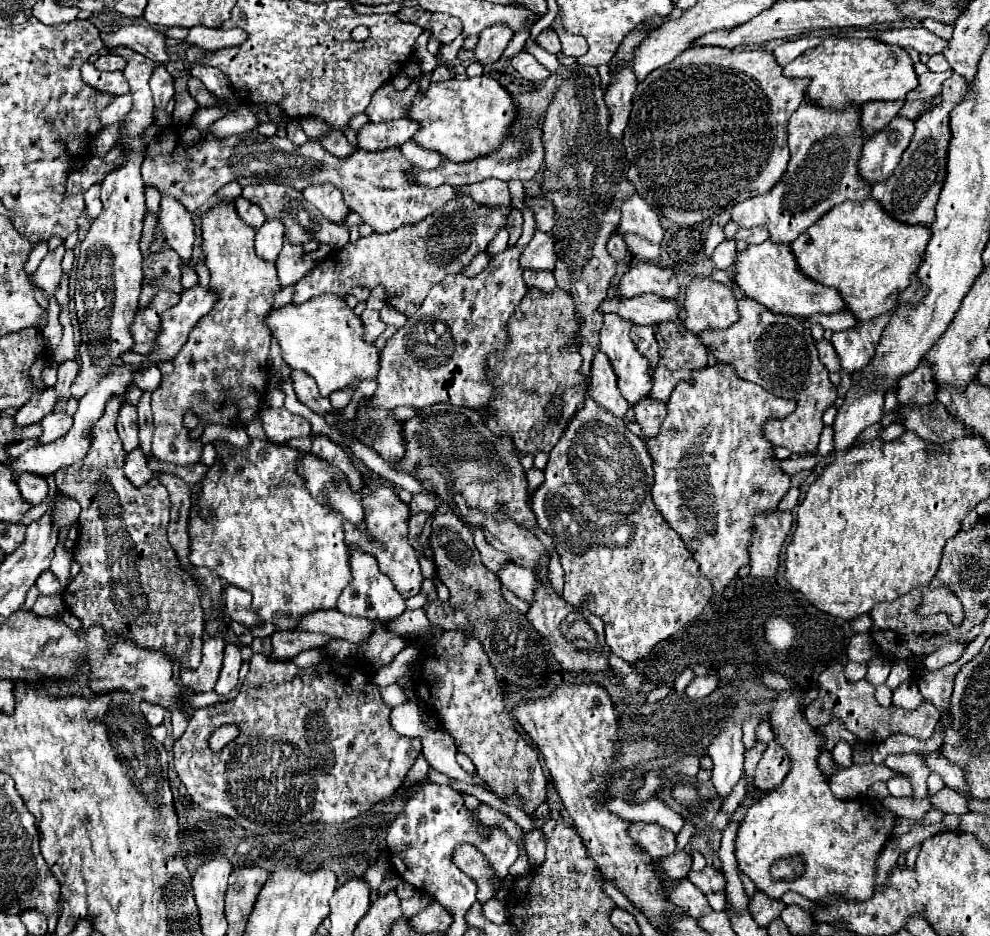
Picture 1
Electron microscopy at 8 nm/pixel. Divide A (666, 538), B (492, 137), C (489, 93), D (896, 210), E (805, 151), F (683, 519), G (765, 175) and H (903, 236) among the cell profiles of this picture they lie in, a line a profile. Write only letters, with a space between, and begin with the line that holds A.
A
B C
D
E
F
G
H

